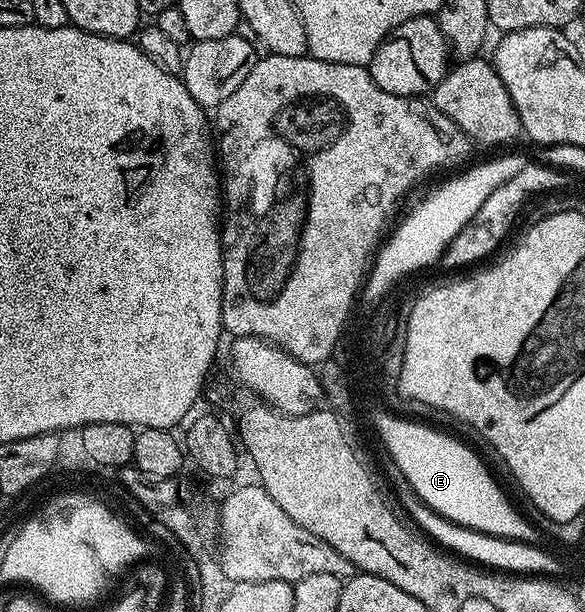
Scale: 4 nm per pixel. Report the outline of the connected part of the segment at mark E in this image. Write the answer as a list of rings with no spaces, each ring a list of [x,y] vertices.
[[[383,415],[374,420],[379,430],[379,439],[384,443],[386,454],[404,473],[405,478],[416,491],[417,497],[443,518],[459,523],[471,530],[499,536],[503,539],[519,540],[534,544],[535,531],[519,516],[519,511],[507,500],[491,471],[479,460],[475,451],[458,443],[443,431],[434,431],[423,423],[410,423],[395,415]]]

